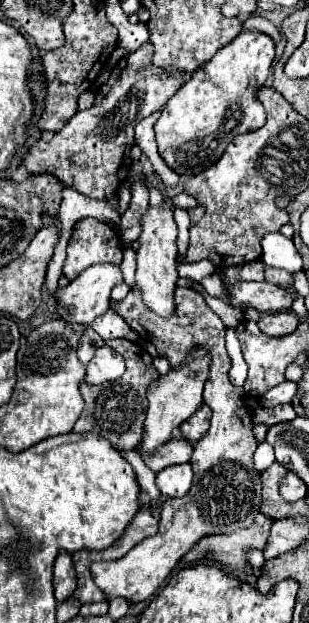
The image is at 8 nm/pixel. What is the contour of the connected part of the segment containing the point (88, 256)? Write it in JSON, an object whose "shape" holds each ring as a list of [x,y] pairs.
{"shape":[[[83,218],[73,230],[63,264],[63,274],[69,280],[93,264],[121,264],[123,250],[119,246],[119,234],[113,228],[95,218]]]}

